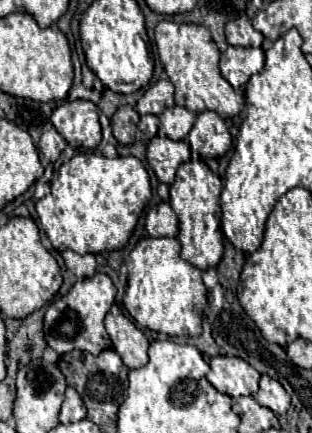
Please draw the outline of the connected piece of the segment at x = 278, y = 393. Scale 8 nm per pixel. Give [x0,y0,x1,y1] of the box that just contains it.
[254,376,290,414]

